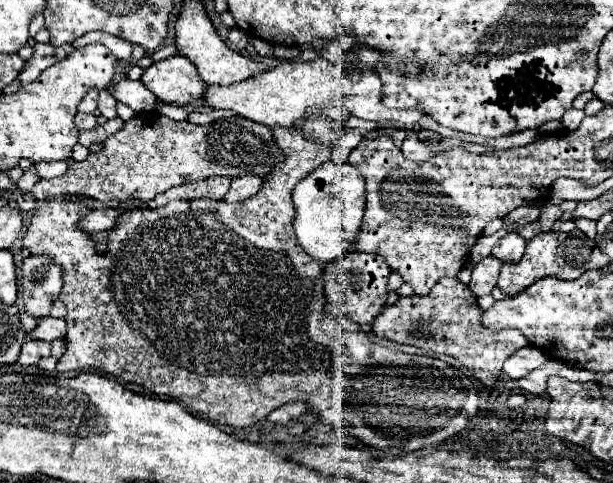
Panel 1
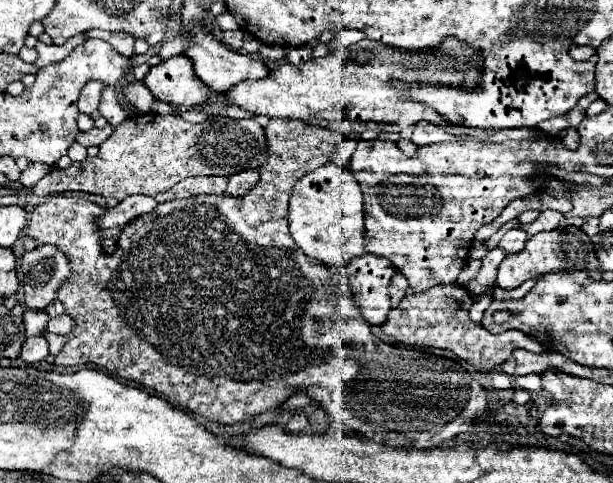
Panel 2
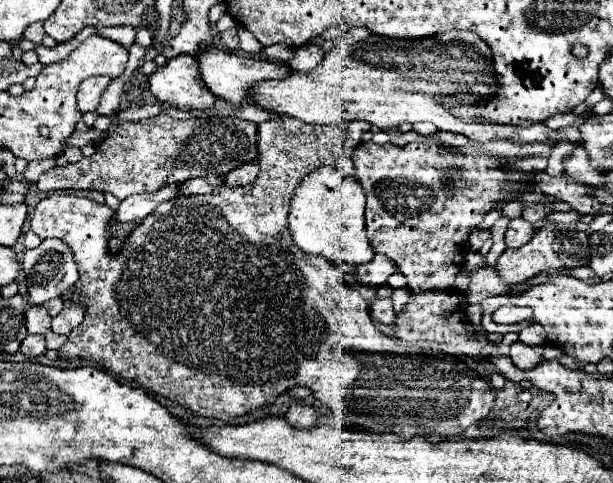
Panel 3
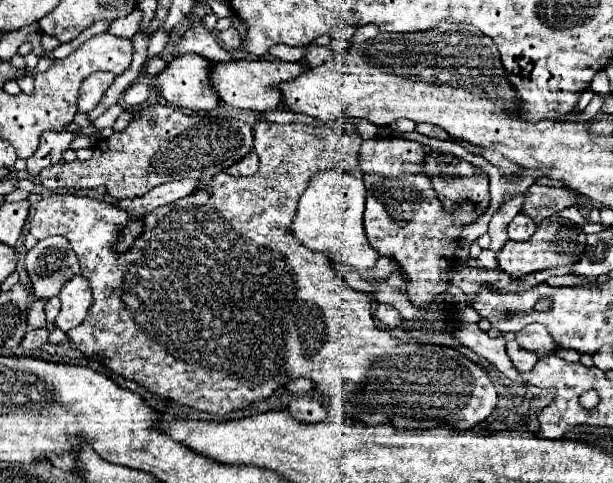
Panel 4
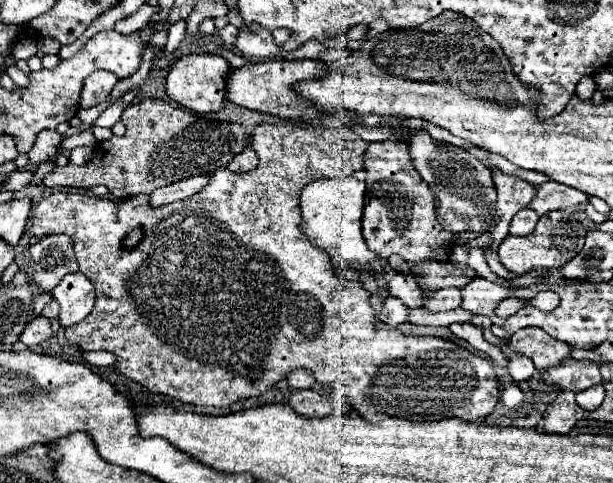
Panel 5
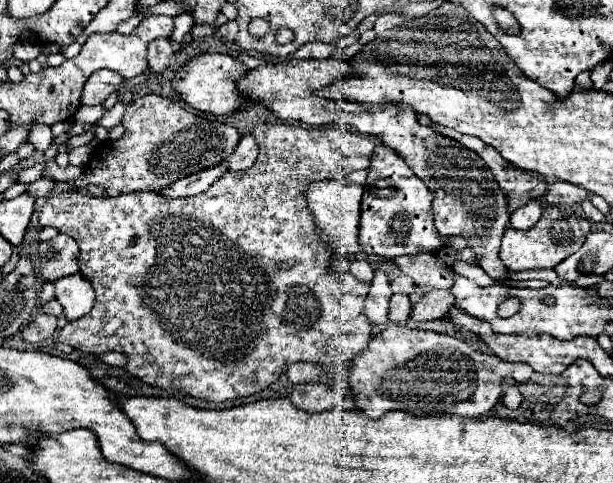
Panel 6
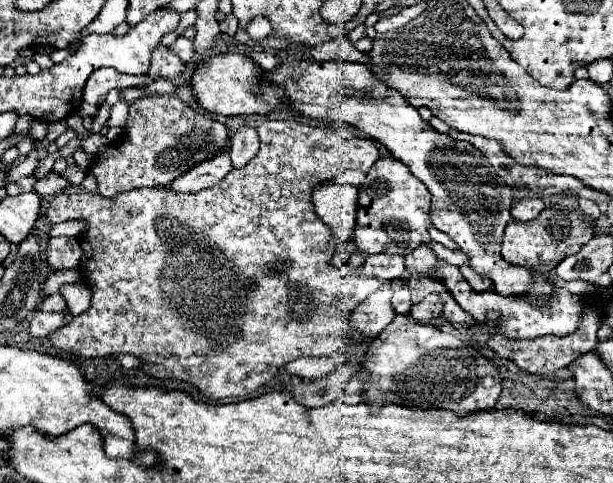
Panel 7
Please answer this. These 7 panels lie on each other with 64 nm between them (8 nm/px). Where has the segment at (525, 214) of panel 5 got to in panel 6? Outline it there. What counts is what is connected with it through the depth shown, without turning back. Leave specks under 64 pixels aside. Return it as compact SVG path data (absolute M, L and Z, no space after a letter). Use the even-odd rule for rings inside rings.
M532 200L530 204L526 204L524 208L518 208L510 216L510 228L514 228L514 230L528 230L540 220L540 214L542 214L542 206L536 200Z

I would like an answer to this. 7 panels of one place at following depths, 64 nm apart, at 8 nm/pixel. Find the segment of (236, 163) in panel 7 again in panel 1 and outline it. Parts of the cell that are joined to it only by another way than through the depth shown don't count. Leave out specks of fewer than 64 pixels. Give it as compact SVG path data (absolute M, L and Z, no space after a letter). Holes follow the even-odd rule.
M242 176L242 178L234 178L230 184L228 194L224 196L226 202L242 202L252 198L254 194L258 194L262 186L262 180L258 176Z

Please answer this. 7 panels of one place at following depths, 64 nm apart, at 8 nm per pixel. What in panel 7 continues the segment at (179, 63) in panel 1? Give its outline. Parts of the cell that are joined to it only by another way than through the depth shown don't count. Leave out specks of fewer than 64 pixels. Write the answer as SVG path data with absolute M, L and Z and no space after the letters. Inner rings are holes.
M218 54L204 58L204 62L194 70L190 86L196 102L212 114L270 114L274 110L280 110L276 108L276 98L280 96L276 96L276 88L260 84L262 74L264 72L242 54Z

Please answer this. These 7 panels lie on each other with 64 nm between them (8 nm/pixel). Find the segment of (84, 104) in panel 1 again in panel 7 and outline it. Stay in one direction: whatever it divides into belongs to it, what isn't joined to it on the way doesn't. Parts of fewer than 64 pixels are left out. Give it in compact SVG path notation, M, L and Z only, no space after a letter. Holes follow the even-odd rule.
M100 68L100 70L92 72L92 76L88 78L82 100L88 104L94 104L94 106L100 106L106 100L106 94L110 90L134 88L134 86L140 86L142 82L146 82L146 78L148 76L124 76L124 74L116 72L114 68Z

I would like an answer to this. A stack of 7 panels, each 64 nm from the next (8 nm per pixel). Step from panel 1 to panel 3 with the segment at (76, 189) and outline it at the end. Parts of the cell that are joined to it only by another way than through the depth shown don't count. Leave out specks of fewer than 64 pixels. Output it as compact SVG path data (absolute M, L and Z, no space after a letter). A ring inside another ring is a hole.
M160 114L154 118L138 120L138 122L122 122L116 130L98 144L96 154L90 158L82 158L76 164L68 166L54 166L52 170L44 172L36 182L40 192L54 192L54 190L100 190L110 192L118 200L124 200L130 194L140 192L158 192L162 186L178 184L194 176L226 176L230 170L258 160L258 124L240 120L236 116L210 116L210 118L196 118L196 120L176 120L168 114Z

